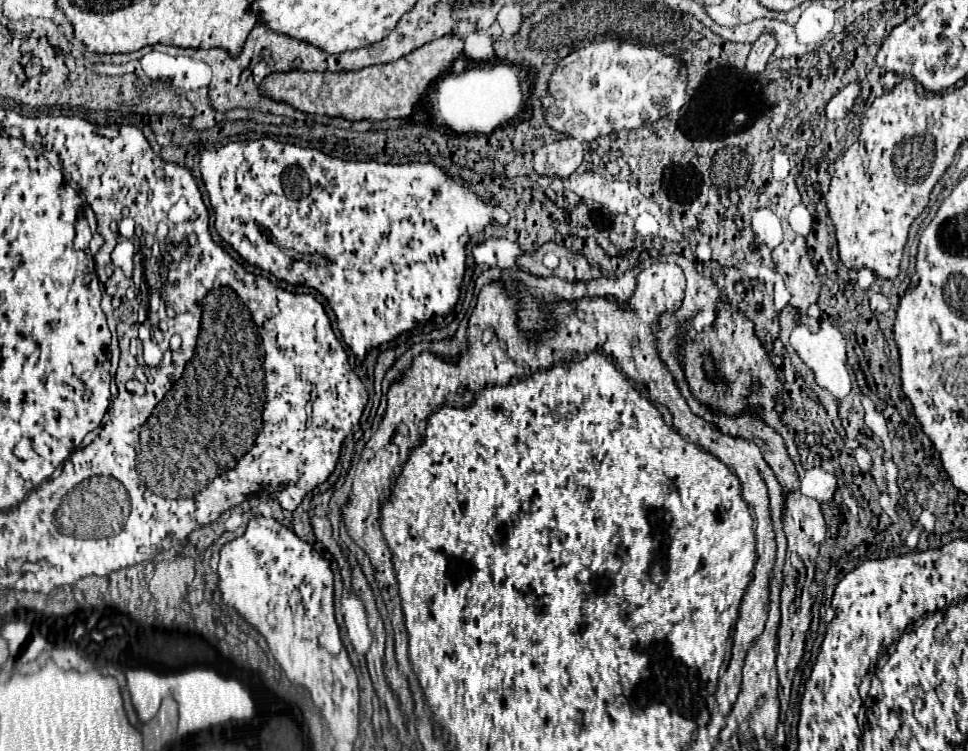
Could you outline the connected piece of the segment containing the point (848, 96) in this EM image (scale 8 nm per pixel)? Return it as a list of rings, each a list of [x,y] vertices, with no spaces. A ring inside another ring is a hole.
[[[857,81],[845,85],[845,87],[827,103],[827,109],[825,109],[827,117],[829,117],[829,119],[843,119],[843,117],[851,111],[851,107],[853,107],[855,99],[859,97],[859,93],[861,93],[861,85],[859,85]]]

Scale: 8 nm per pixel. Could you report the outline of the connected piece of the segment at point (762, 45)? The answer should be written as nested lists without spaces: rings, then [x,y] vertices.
[[[773,33],[759,35],[759,39],[751,45],[751,53],[747,57],[747,71],[749,73],[761,73],[767,67],[775,47],[777,47],[777,39]]]

